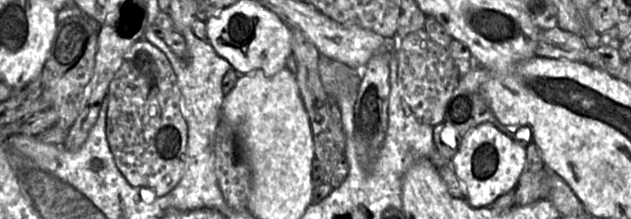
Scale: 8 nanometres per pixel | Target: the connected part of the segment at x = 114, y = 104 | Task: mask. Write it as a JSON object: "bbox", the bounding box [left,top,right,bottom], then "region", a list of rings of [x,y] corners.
{"bbox":[106,39,188,196],"region":[[[146,39],[136,42],[125,53],[111,81],[106,135],[117,166],[131,186],[147,188],[163,196],[181,180],[188,147],[181,92],[168,59]]]}

